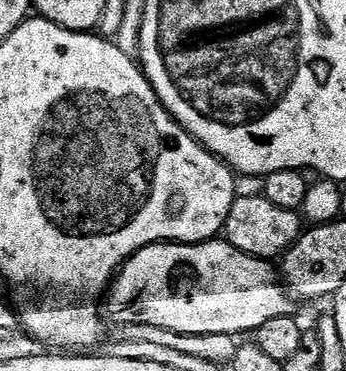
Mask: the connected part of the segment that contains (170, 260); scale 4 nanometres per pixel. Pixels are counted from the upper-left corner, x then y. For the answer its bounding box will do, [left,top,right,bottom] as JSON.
[106,241,292,337]

